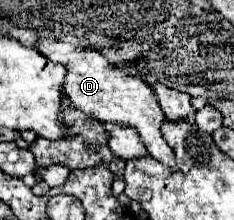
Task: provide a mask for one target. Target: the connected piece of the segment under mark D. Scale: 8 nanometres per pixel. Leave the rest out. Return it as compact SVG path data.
M46 37L46 39L38 41L38 51L42 51L46 57L52 57L58 63L62 63L68 69L66 81L64 81L64 93L70 97L70 101L72 101L72 105L76 105L76 109L82 109L86 115L94 117L100 123L102 121L118 123L118 125L136 129L144 147L156 161L168 165L170 169L176 167L174 151L162 137L162 123L164 123L166 115L162 113L158 99L154 97L154 91L150 85L122 73L94 49L82 49L82 47L74 47L74 45Z

